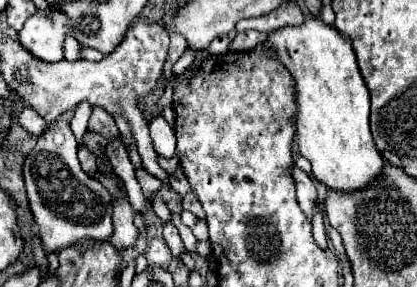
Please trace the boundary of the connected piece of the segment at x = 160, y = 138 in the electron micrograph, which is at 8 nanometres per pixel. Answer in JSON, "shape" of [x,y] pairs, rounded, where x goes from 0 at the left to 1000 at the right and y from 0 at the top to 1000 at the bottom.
{"shape":[[[379,401],[360,429],[360,477],[365,477],[369,526],[384,547],[398,547],[398,554],[417,547],[417,533],[422,533],[422,470],[417,470],[417,449],[393,422],[388,401]]]}

